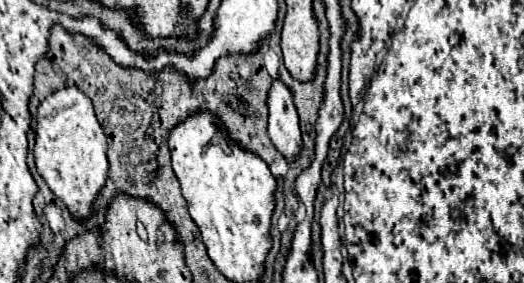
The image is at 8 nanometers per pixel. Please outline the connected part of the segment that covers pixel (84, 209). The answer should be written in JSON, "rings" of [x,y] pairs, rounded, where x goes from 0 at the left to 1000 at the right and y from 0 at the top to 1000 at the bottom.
{"rings":[[[120,311],[78,360],[67,502],[71,608],[143,777],[177,763],[177,714],[208,629],[208,565],[200,537],[204,488],[197,452],[181,417],[174,353],[166,353],[151,311]]]}

